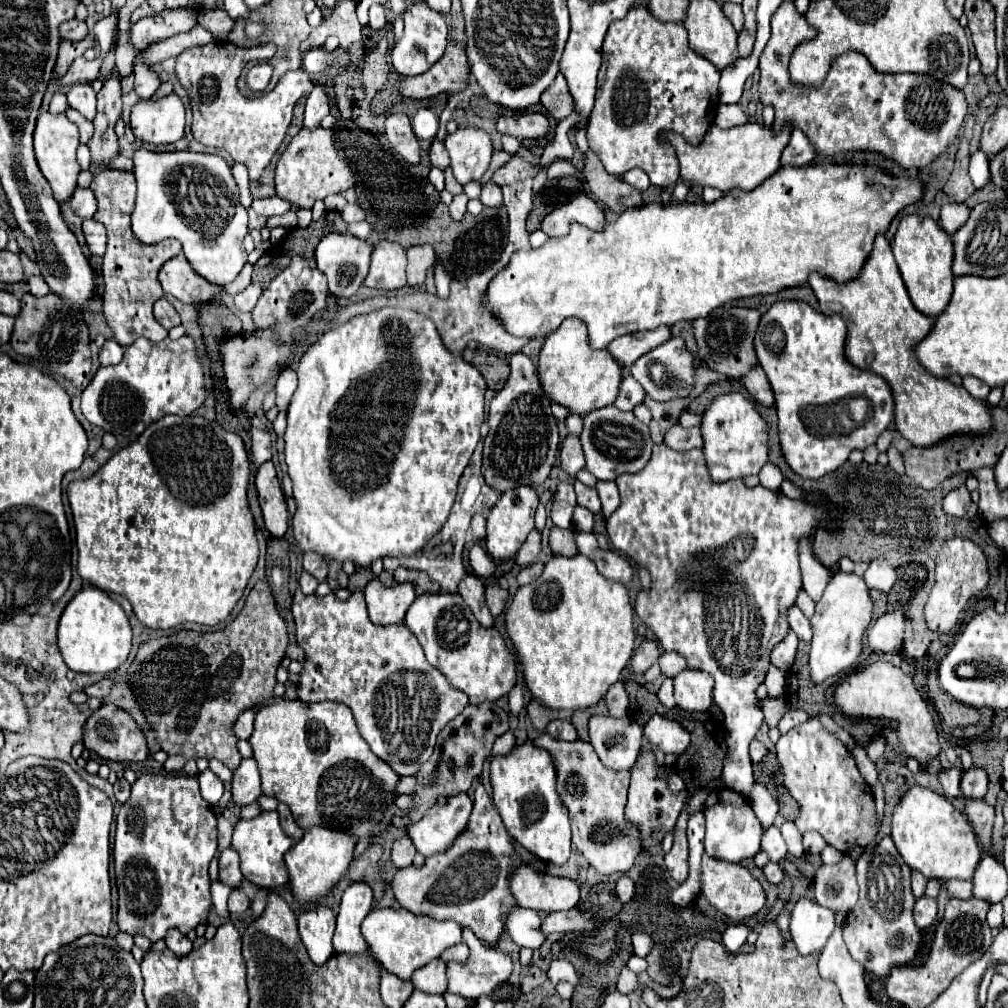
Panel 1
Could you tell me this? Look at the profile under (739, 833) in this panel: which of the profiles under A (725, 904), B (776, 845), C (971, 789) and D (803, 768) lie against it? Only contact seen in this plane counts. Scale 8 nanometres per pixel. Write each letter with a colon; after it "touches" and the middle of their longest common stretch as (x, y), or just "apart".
A: touches (721, 860)
B: touches (761, 839)
C: apart
D: apart

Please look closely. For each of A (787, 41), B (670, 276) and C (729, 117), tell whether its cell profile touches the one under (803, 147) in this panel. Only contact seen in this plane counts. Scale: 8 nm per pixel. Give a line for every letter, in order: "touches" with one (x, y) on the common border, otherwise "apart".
A: touches (807, 139)
B: touches (795, 166)
C: apart

